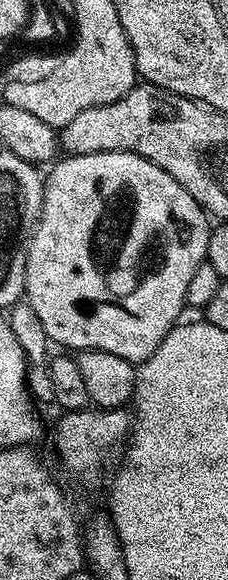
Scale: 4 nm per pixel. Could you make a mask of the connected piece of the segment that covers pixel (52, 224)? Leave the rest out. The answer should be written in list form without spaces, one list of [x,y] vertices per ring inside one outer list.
[[[102,151],[88,155],[67,155],[60,158],[51,169],[52,171],[46,172],[45,175],[43,208],[39,214],[39,222],[35,225],[35,231],[31,234],[31,244],[27,250],[25,302],[33,309],[33,313],[37,313],[41,325],[45,325],[45,333],[52,344],[60,343],[63,346],[60,348],[70,349],[75,353],[104,351],[113,353],[113,357],[125,357],[125,361],[136,365],[143,363],[180,322],[179,314],[182,313],[183,307],[185,308],[187,303],[189,281],[193,277],[193,273],[197,273],[197,265],[204,263],[207,258],[207,242],[211,236],[209,216],[180,183],[173,181],[173,177],[169,177],[169,173],[165,173],[165,169],[153,165],[153,161],[132,151]]]

